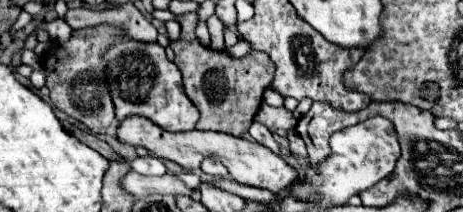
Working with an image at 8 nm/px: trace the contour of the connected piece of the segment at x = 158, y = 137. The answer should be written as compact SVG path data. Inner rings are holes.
M126 116L126 120L122 120L118 124L116 138L120 142L124 142L124 144L144 146L154 156L172 160L172 162L180 164L184 170L196 170L196 168L200 168L200 164L202 164L204 158L216 158L216 160L220 160L228 168L230 176L236 182L248 184L248 186L266 188L270 192L288 190L298 180L296 168L292 168L286 160L282 160L280 156L276 156L272 150L264 148L258 142L248 142L244 138L234 138L230 134L200 132L200 130L192 130L192 132L168 132L168 130L158 128L158 124L154 124L152 120L148 120L144 116Z

